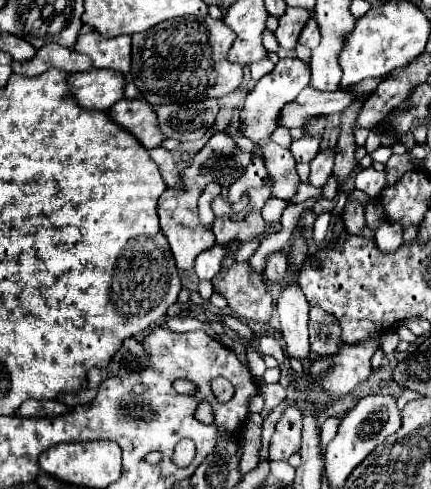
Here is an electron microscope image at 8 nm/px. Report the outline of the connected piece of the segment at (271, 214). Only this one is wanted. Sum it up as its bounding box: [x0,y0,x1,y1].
[262,198,292,221]

